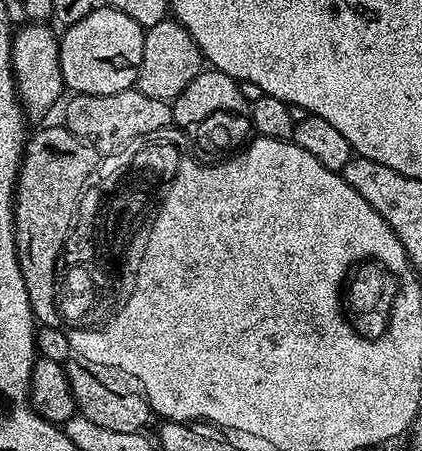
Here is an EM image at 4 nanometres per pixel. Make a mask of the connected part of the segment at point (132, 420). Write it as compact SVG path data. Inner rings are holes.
M74 355L65 362L69 387L73 391L76 410L85 419L107 427L112 431L140 432L143 424L153 417L151 405L147 402L145 387L133 375L121 371L117 367L105 367L105 363L92 363L84 357Z

